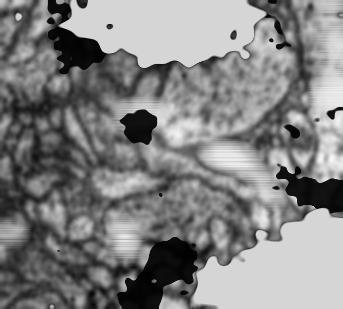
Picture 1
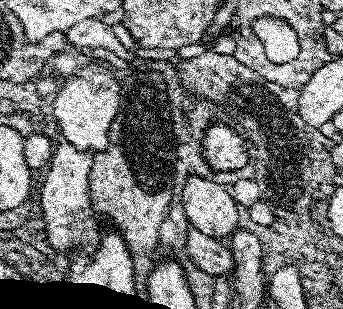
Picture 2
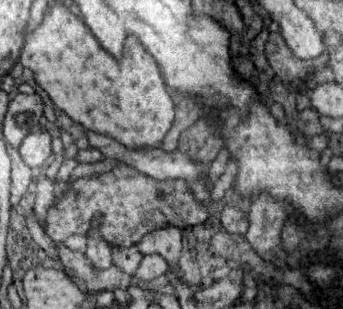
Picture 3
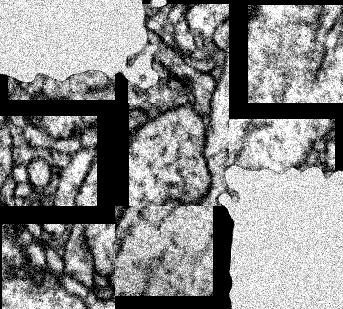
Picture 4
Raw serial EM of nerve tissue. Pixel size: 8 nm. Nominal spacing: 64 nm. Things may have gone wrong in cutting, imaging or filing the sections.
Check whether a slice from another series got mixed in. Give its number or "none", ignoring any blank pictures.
2

